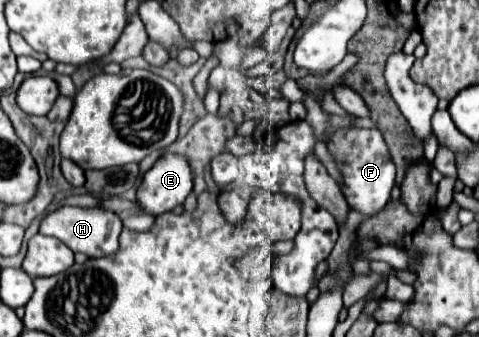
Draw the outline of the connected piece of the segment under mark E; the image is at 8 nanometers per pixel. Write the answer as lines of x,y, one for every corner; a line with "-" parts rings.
165,153
143,175
137,189
137,201
141,209
153,217
183,205
193,191
193,167
185,155

